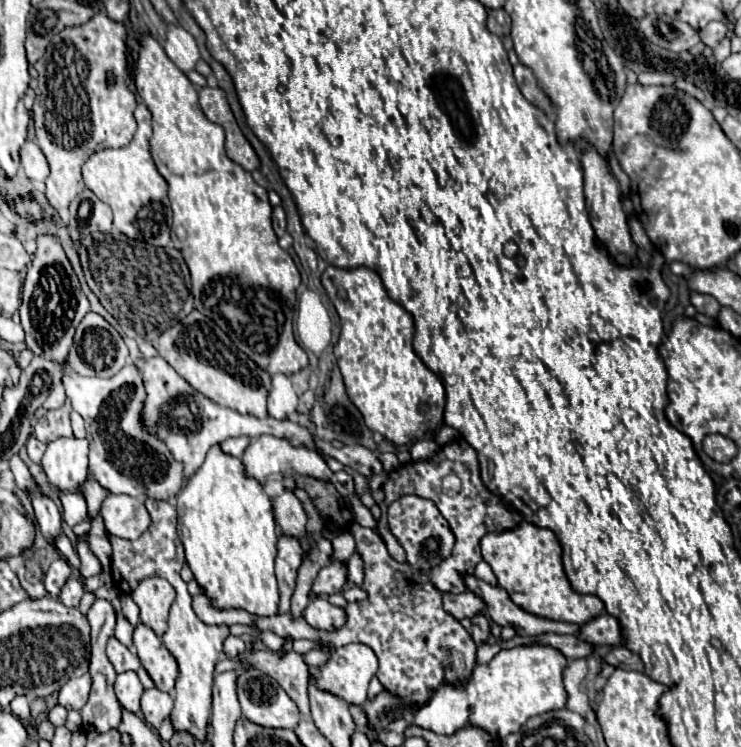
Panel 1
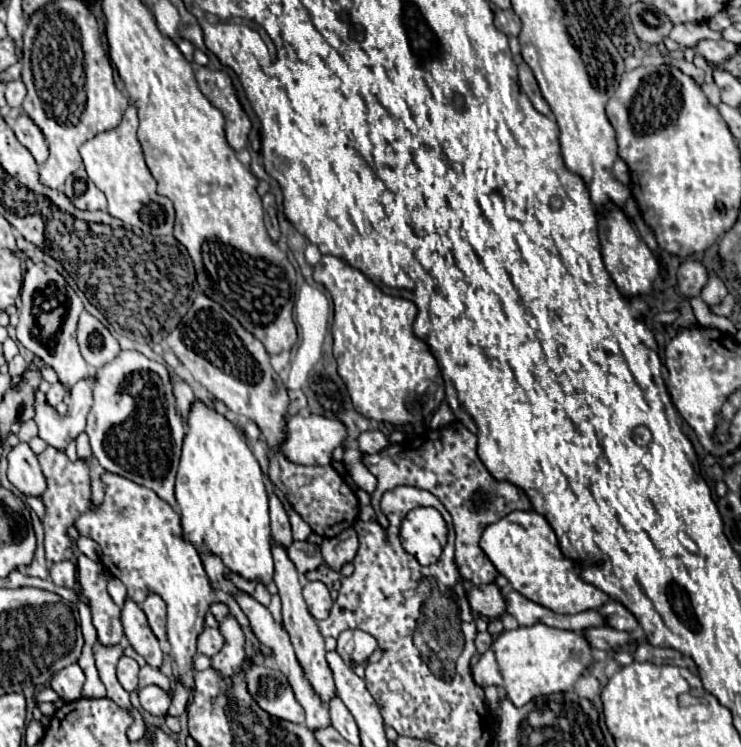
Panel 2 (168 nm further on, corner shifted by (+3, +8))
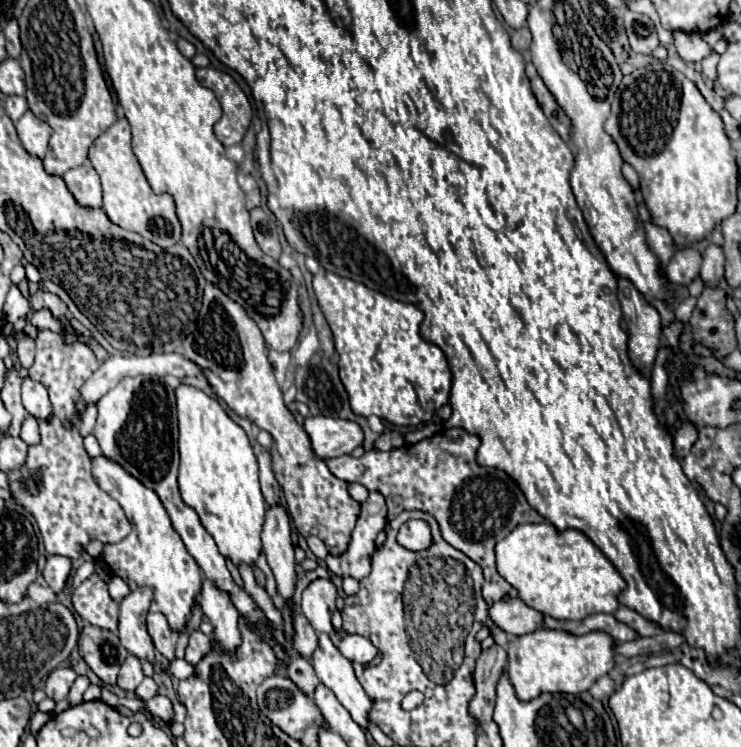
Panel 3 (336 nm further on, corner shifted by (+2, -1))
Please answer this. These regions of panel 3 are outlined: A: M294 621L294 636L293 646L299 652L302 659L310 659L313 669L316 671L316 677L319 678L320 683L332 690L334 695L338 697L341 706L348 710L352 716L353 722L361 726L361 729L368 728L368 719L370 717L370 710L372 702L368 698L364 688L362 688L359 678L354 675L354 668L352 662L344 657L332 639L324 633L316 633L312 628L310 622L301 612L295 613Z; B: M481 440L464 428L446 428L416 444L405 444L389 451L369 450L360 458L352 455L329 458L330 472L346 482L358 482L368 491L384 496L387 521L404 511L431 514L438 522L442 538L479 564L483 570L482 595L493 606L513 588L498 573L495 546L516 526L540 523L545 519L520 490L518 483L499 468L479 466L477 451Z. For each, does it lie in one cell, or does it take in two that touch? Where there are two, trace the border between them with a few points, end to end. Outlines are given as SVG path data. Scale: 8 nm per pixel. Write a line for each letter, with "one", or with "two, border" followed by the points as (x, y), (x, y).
A: two, border (317, 633), (316, 647), (312, 651), (310, 658)
B: one

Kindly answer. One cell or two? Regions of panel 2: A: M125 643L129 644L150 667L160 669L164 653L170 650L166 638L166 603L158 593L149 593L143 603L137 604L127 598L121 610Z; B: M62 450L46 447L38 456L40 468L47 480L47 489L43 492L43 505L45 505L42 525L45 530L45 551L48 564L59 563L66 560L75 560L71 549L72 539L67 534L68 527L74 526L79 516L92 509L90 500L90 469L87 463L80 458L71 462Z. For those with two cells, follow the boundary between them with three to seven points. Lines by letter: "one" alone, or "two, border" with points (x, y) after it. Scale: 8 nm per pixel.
A: two, border (140, 604), (139, 607), (147, 619), (148, 626), (164, 652)
B: one

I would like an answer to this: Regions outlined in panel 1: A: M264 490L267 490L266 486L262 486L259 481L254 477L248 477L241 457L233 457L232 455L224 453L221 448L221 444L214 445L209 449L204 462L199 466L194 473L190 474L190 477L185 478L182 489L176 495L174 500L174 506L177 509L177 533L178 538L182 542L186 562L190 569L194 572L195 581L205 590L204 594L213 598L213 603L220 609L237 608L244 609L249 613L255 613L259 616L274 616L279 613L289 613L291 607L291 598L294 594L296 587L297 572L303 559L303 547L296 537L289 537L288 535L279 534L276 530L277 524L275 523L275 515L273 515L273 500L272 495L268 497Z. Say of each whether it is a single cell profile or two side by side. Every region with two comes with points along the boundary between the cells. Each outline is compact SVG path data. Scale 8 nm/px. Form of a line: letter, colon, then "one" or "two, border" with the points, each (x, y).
A: two, border (279, 534), (277, 536), (276, 554), (274, 557), (274, 573), (278, 585), (278, 611)

